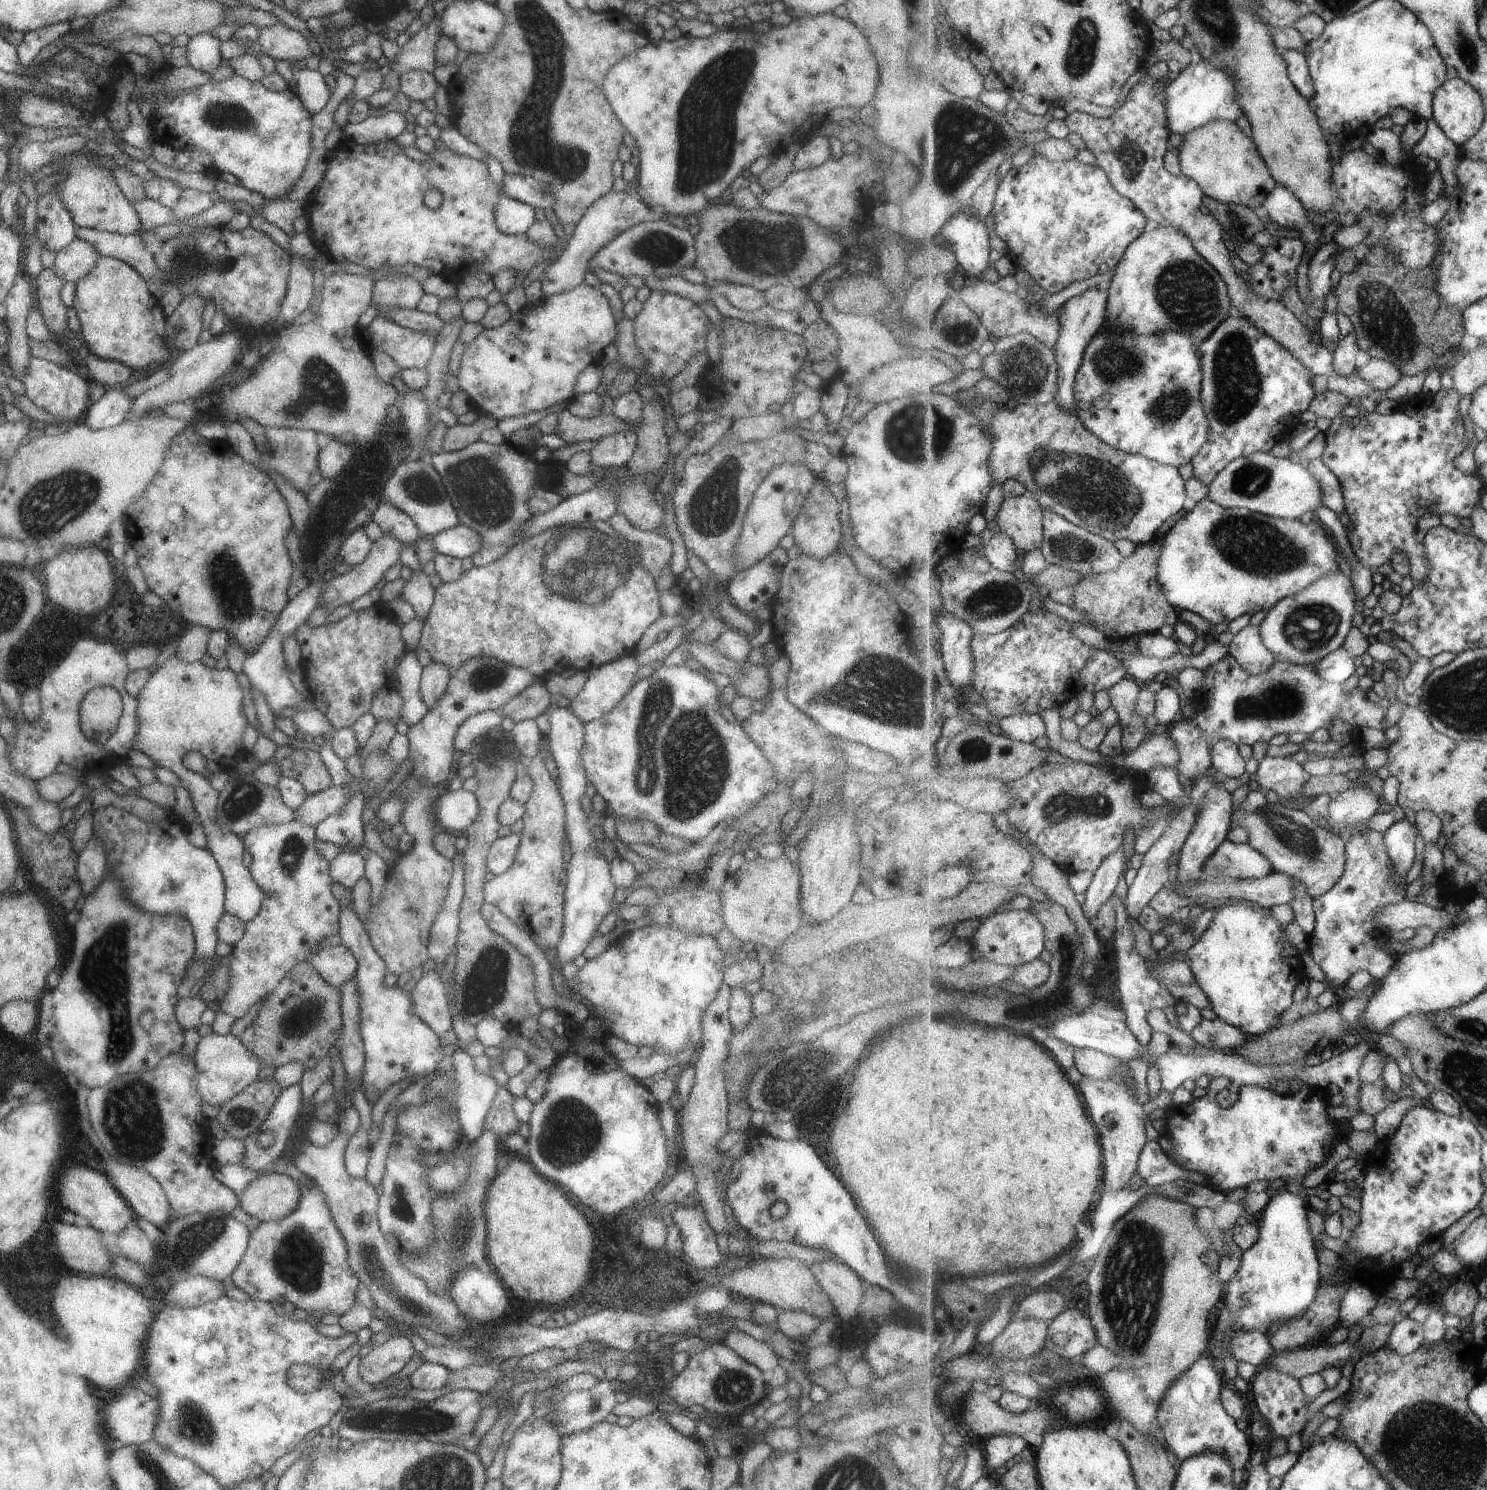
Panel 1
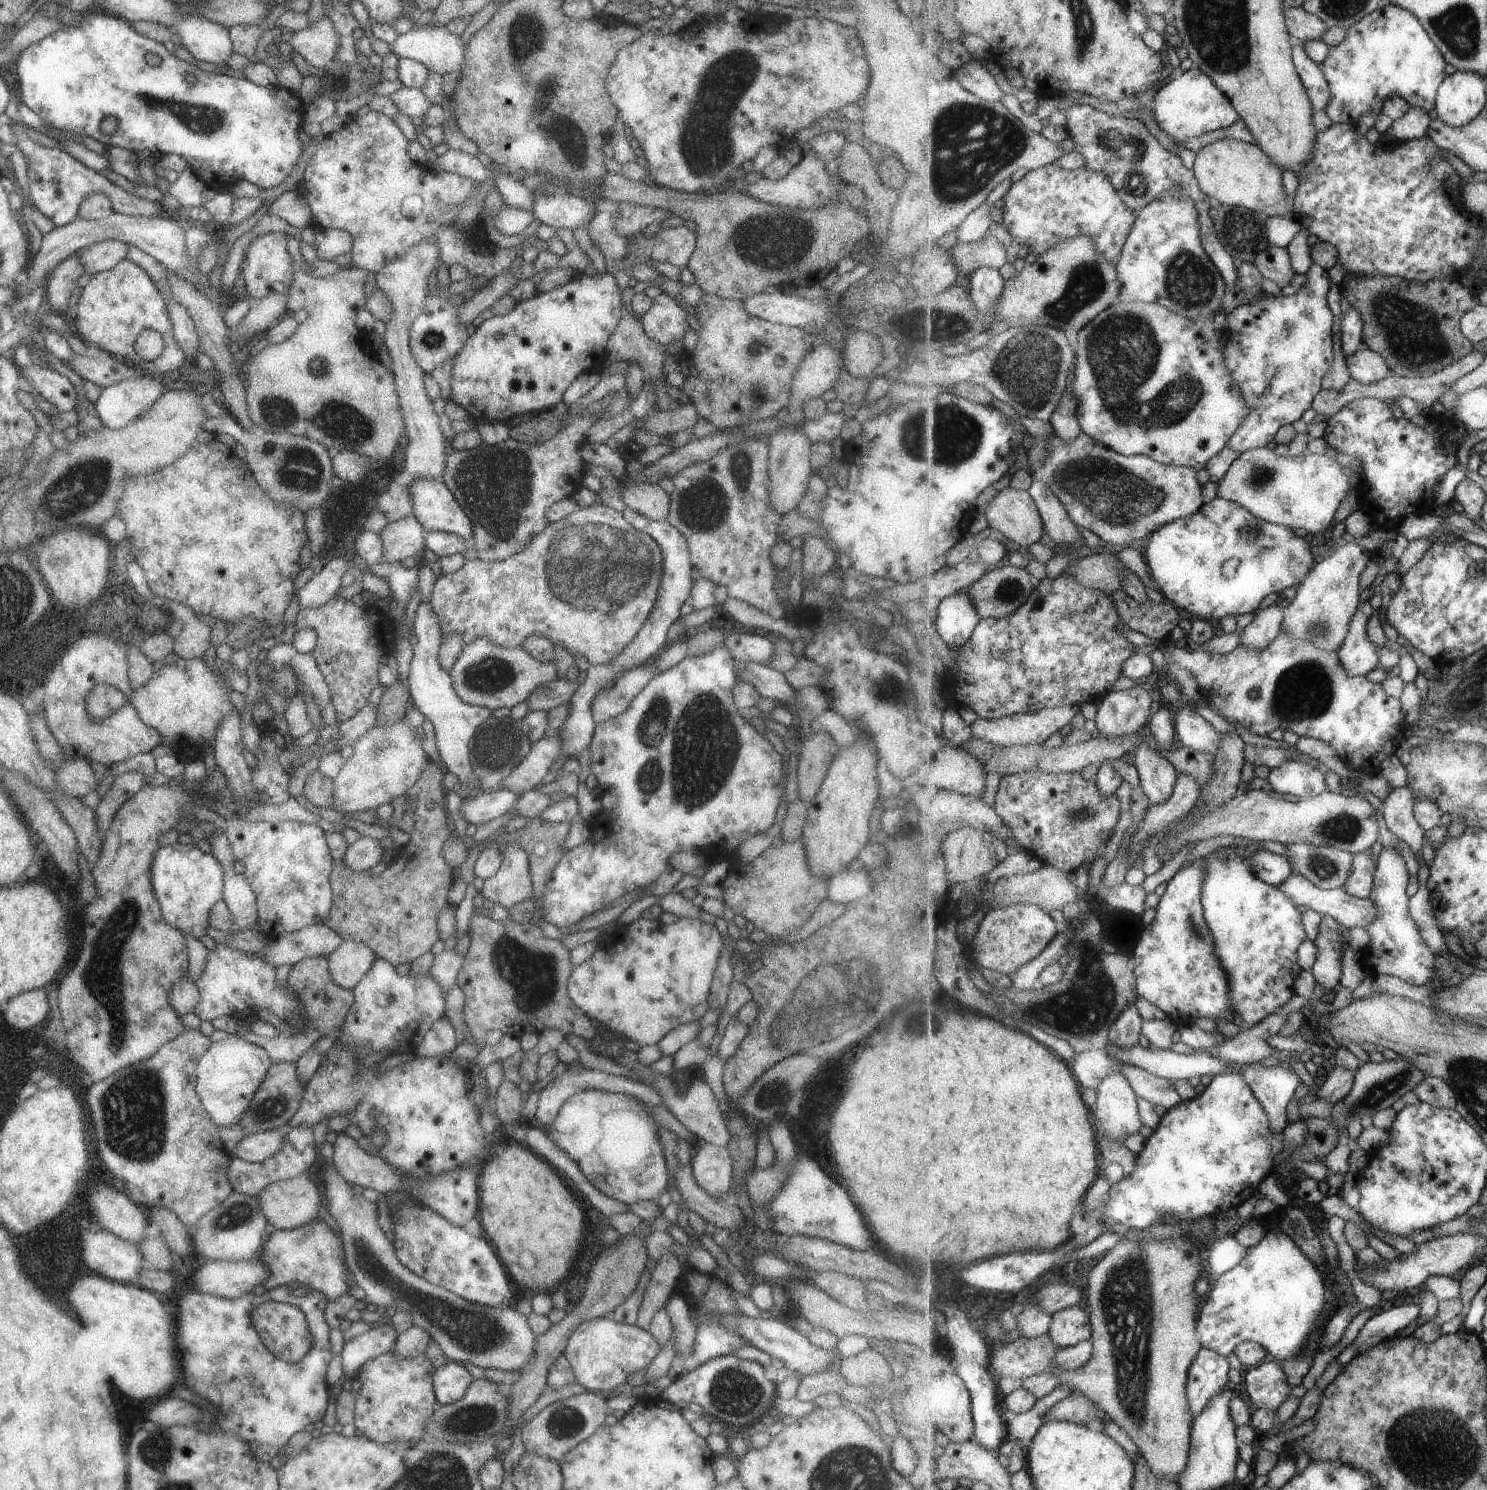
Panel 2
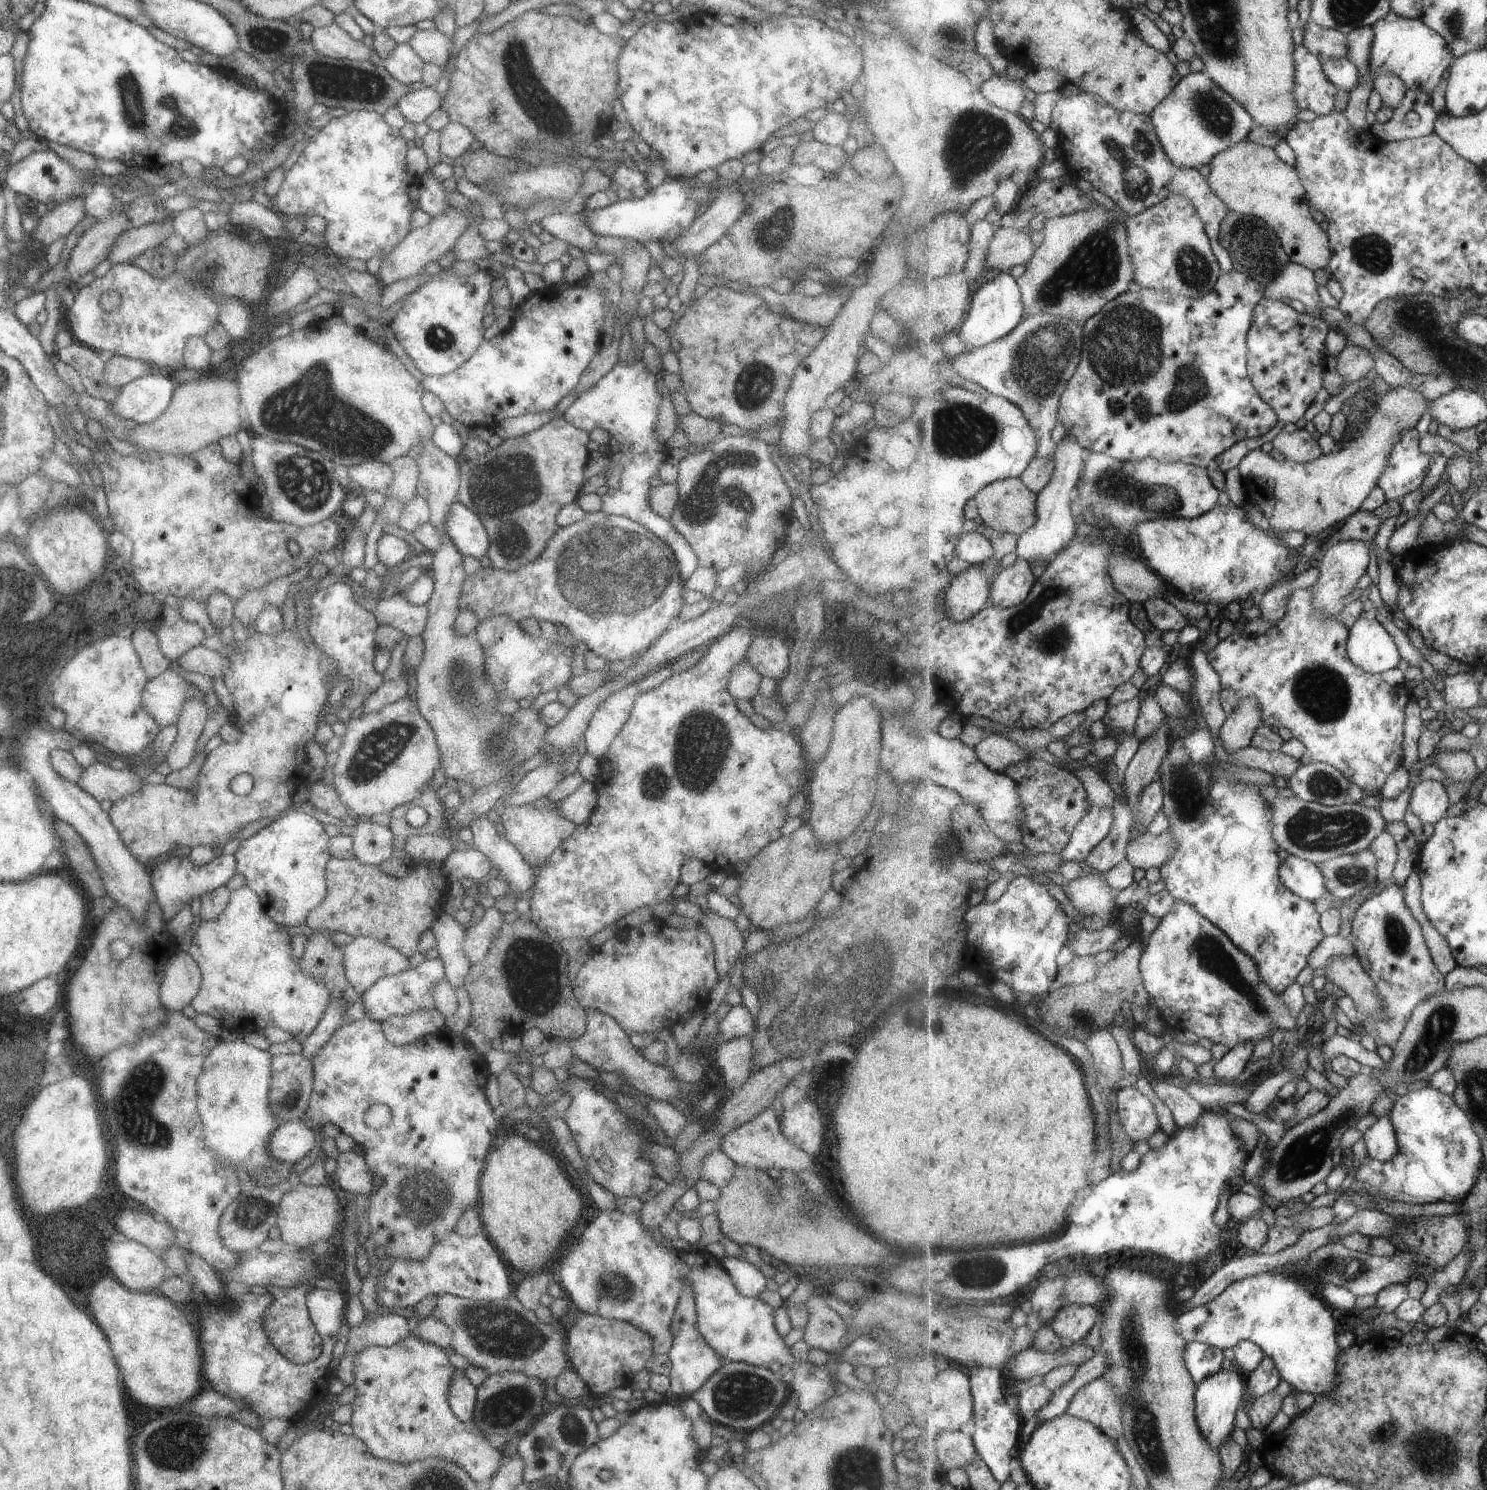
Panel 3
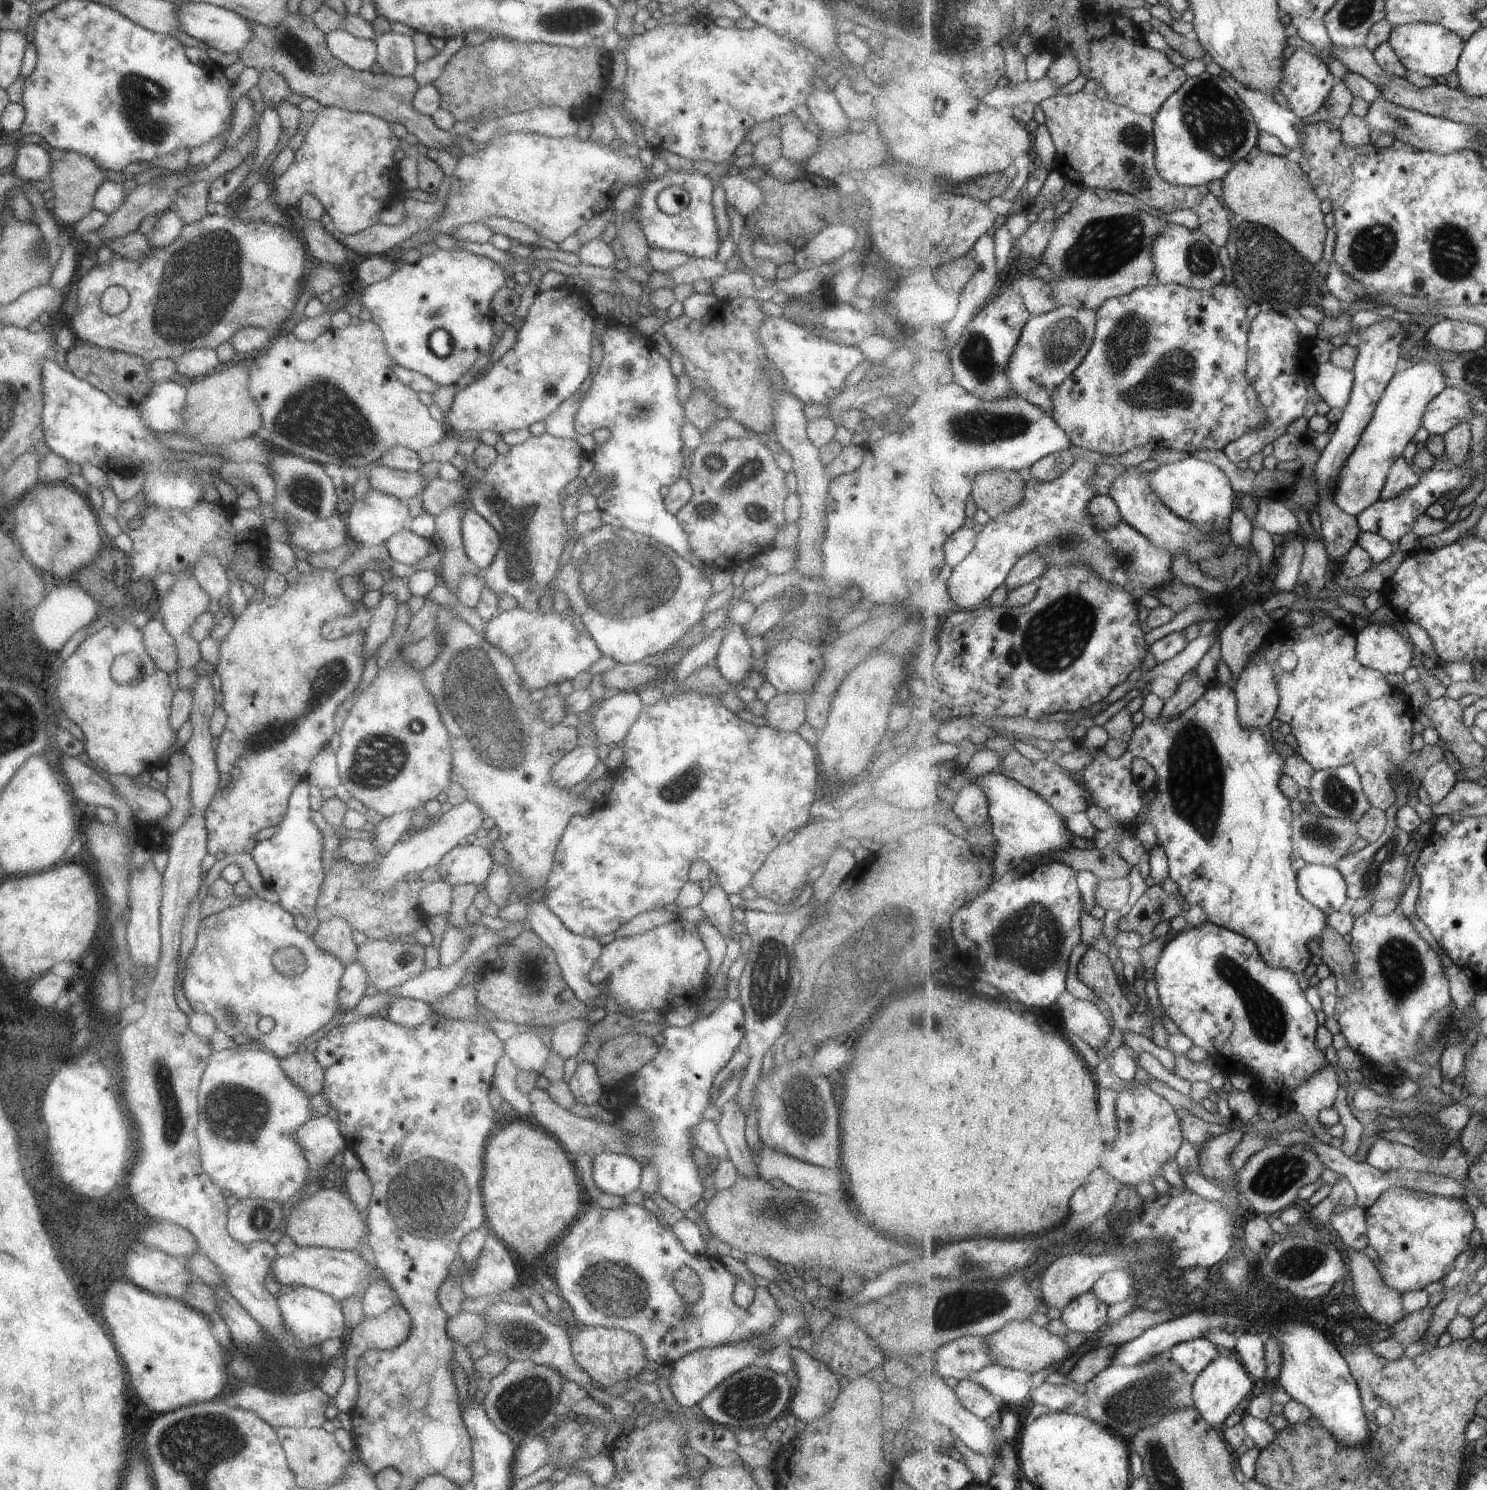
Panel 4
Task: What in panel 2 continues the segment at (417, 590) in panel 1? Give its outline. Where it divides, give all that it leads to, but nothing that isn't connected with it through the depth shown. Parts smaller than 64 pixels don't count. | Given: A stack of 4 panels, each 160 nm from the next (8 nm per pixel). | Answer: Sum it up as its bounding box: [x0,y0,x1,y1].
[406,600,492,799]

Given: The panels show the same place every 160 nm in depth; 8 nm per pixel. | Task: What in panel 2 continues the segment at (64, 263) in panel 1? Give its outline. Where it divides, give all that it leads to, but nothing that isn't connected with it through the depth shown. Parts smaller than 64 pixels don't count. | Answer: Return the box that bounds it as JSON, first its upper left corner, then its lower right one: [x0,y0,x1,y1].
[76,239,127,275]

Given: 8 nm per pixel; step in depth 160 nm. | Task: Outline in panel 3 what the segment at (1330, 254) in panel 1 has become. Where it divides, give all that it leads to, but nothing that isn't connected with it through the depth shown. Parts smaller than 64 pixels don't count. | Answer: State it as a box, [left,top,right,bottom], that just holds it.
[1215,297,1332,473]

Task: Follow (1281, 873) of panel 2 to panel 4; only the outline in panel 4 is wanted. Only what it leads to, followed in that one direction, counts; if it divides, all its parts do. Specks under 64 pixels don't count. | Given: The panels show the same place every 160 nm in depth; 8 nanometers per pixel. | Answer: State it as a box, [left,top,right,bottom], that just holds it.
[1297,863,1350,916]

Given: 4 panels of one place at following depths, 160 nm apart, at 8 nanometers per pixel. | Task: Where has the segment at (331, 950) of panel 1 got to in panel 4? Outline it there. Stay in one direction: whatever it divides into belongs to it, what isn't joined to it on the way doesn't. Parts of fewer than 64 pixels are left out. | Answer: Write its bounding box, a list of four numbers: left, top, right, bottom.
[355,939,425,990]

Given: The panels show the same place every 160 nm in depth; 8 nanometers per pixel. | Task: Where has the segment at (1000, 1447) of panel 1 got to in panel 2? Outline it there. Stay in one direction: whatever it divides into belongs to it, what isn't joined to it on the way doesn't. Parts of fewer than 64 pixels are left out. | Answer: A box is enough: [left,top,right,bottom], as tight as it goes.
[1006,1385,1074,1442]

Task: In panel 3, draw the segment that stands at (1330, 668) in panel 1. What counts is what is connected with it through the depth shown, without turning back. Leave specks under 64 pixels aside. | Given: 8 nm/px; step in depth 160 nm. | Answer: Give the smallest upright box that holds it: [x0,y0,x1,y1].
[1348,618,1401,673]

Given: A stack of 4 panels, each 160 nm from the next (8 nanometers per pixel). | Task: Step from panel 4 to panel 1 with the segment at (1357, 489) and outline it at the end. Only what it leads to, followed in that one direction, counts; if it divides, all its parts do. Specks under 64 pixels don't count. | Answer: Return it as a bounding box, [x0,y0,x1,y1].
[1206,453,1323,519]

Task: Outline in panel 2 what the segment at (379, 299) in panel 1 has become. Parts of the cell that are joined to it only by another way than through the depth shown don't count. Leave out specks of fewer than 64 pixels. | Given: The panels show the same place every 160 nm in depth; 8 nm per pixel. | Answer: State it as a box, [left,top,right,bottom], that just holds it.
[374,237,446,480]

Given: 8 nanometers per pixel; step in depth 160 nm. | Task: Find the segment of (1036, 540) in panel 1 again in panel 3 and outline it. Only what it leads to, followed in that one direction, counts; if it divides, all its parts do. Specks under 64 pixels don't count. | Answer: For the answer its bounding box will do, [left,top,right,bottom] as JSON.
[974,477,1038,537]

